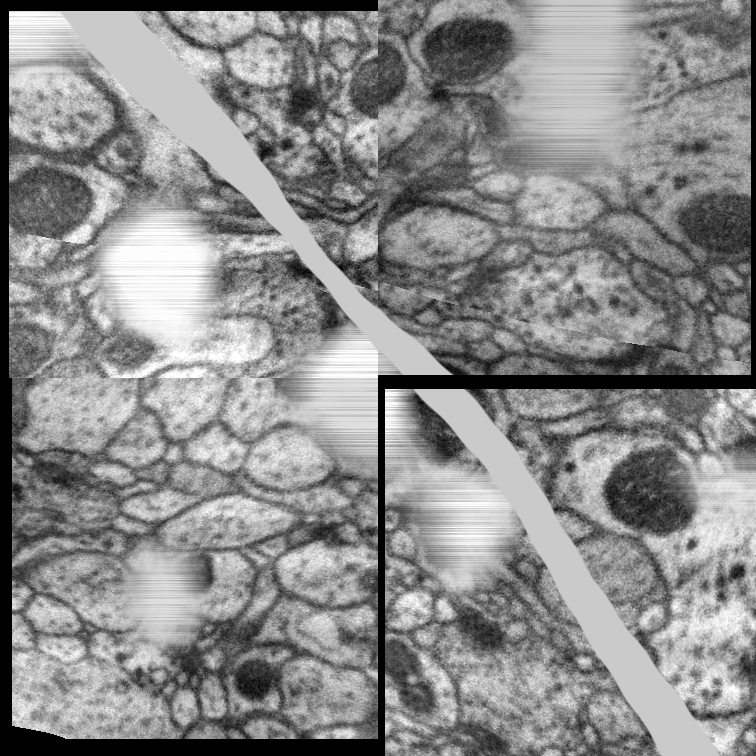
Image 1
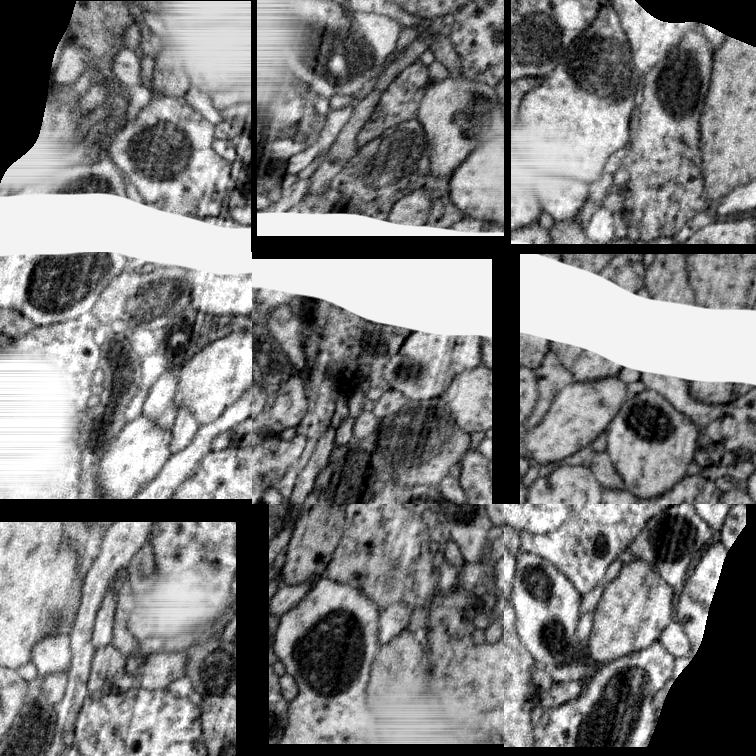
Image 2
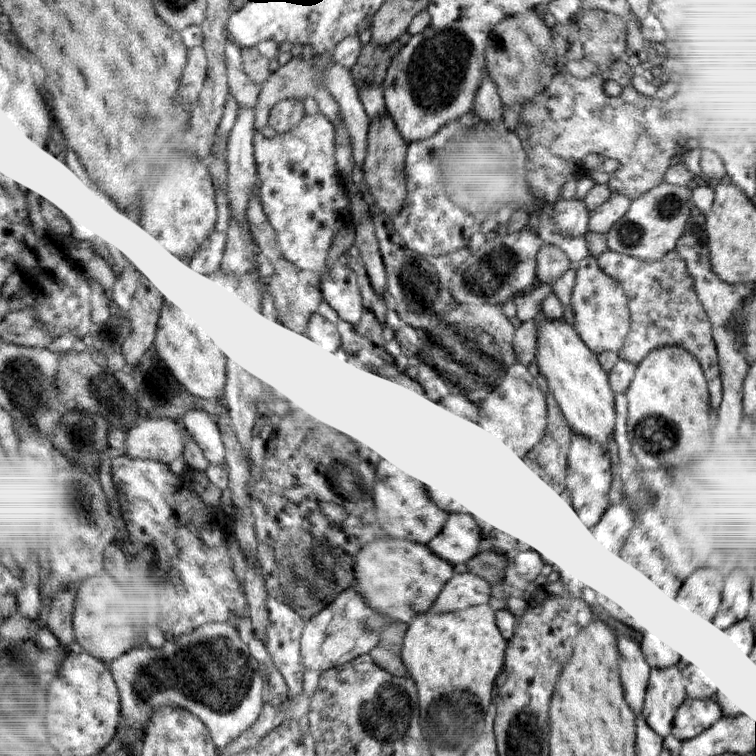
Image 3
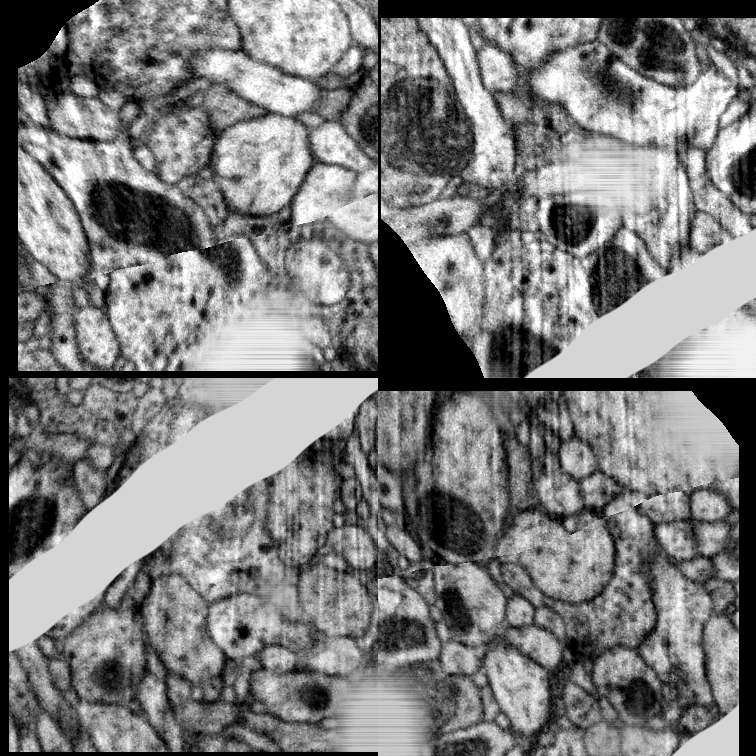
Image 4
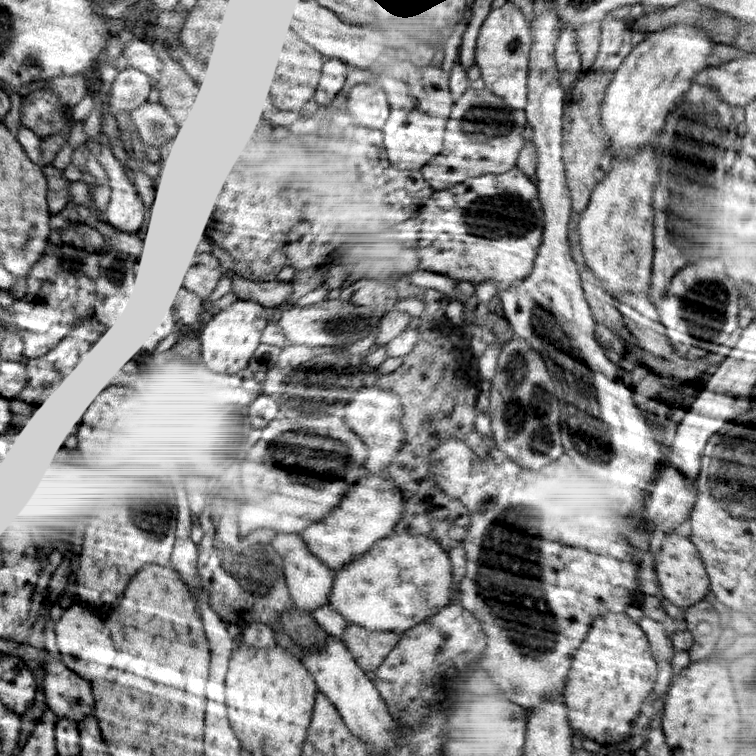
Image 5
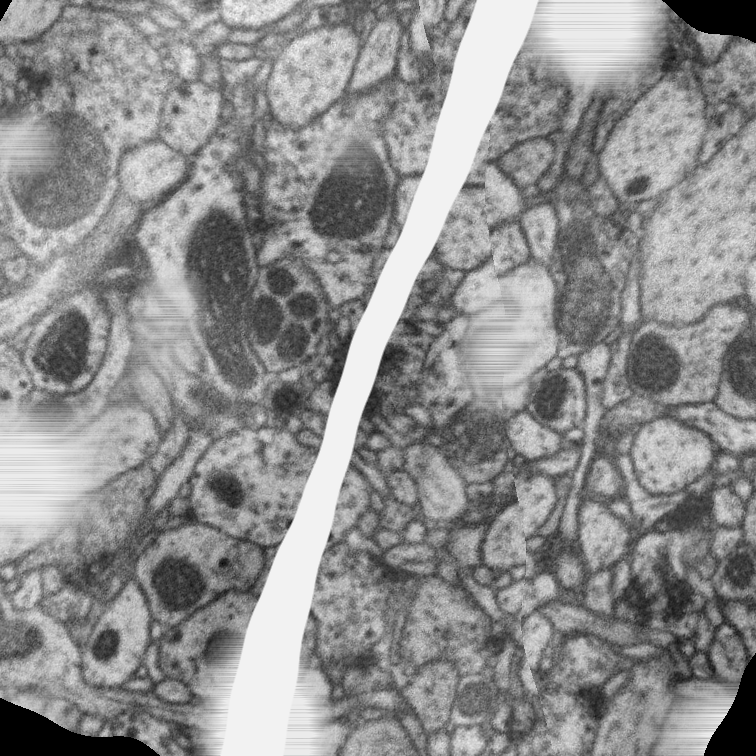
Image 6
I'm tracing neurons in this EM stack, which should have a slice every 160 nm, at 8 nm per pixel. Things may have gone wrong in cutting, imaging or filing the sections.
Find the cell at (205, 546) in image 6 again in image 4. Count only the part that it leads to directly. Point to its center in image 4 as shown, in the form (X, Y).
(104, 652)

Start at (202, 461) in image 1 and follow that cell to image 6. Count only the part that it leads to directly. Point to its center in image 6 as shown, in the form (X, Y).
(539, 221)

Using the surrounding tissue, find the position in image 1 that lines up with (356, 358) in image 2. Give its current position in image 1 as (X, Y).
(316, 344)

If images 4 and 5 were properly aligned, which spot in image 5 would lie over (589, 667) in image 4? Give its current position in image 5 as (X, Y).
(169, 333)

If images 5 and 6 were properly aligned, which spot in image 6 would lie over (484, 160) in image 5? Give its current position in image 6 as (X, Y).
(198, 549)

